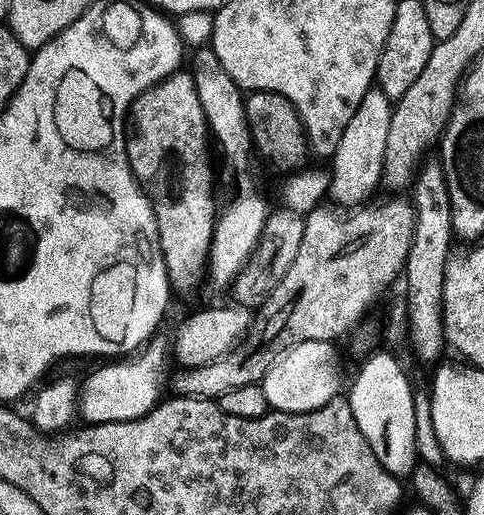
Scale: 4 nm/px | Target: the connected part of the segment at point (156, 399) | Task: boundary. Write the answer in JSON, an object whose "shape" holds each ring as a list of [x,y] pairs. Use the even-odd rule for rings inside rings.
{"shape":[[[158,339],[147,342],[142,351],[136,352],[133,359],[115,359],[103,363],[88,375],[77,389],[77,413],[84,422],[100,425],[110,421],[128,421],[134,417],[145,415],[154,409],[161,400],[159,388],[164,388],[162,381],[163,368],[169,361],[169,349]],[[135,360],[135,361],[131,361]]]}

